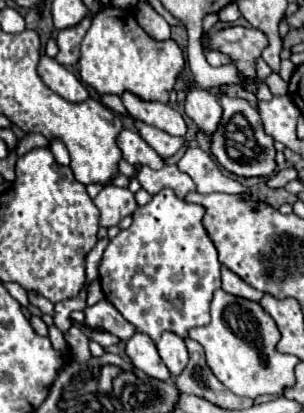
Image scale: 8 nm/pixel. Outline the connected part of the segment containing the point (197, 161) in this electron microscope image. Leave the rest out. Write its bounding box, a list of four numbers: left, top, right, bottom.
[176,146,248,194]

